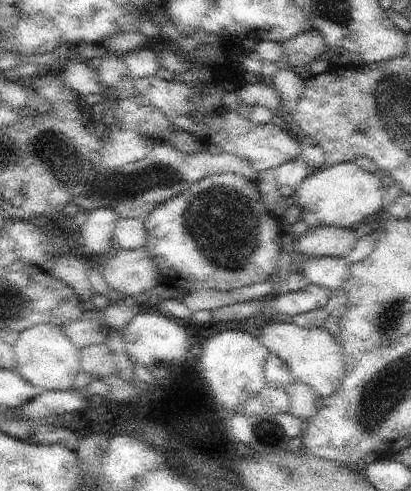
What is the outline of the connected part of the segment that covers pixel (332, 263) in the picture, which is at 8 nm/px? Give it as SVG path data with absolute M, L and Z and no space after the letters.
M320 257L320 259L304 259L298 271L306 275L310 285L320 285L324 289L344 289L350 279L352 265L346 259L338 257Z

